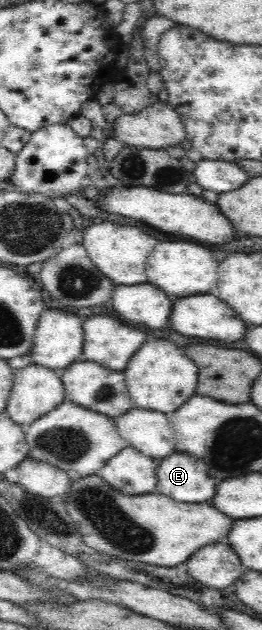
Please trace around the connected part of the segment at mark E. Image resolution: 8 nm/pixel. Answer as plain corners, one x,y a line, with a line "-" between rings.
174,451
157,461
156,491
180,503
210,501
216,483
208,471
206,462

